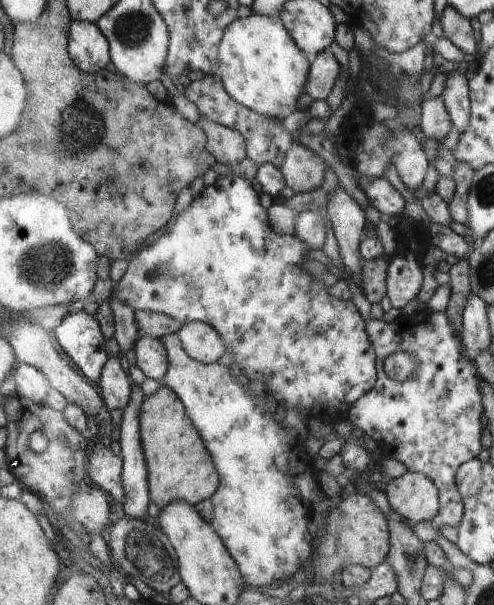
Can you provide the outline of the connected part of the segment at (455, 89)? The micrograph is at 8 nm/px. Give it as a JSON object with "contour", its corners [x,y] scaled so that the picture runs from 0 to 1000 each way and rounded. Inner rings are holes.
{"contour":[[[927,116],[903,119],[903,132],[893,162],[909,182],[911,198],[927,218],[947,210],[951,198],[949,137],[939,122]]]}

